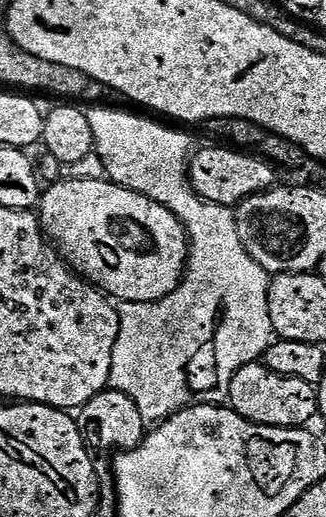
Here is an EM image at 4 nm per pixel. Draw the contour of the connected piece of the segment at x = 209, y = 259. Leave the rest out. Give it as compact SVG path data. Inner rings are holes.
M205 209L209 211L181 211L179 218L185 227L185 235L189 238L189 262L185 264L185 275L181 284L167 297L163 297L154 303L121 303L121 324L119 325L119 337L115 341L115 353L111 357L111 377L109 387L119 393L125 393L135 401L139 413L143 413L146 424L156 425L163 419L169 419L177 411L184 407L193 407L197 403L224 404L229 397L233 375L239 369L243 369L249 363L258 362L264 356L269 344L274 342L273 326L271 325L271 313L269 312L269 284L271 276L269 272L247 253L247 249L241 240L241 229L237 225L236 214L229 209Z

